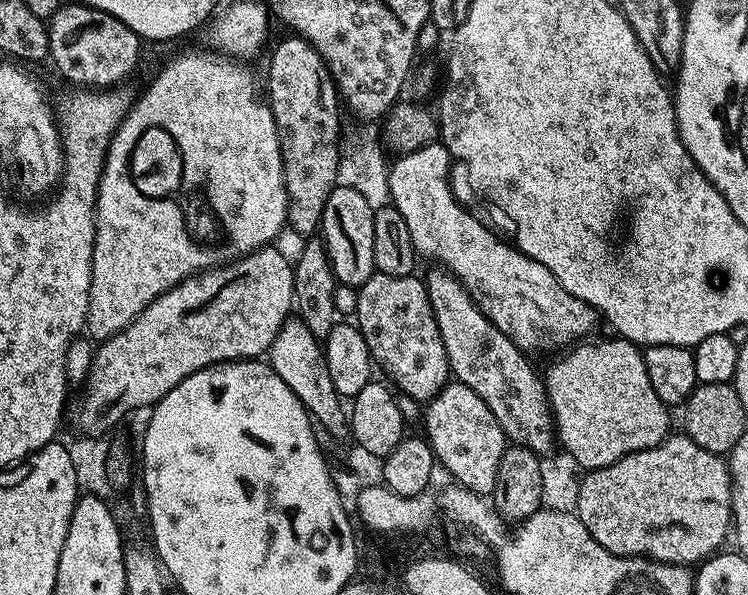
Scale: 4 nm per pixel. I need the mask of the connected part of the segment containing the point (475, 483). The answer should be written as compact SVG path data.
M449 382L432 397L427 408L428 413L424 416L424 424L428 427L426 439L437 461L444 464L453 480L473 494L491 494L498 478L498 466L504 457L506 437L486 402L482 402L470 386Z

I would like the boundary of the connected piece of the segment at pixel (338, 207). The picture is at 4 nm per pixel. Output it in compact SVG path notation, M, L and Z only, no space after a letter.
M336 186L326 198L324 214L319 227L322 229L322 239L332 264L333 274L341 285L365 284L372 276L376 267L374 262L374 210L370 202L353 188Z

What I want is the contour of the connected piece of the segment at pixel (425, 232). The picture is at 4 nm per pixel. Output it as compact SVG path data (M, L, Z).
M443 146L413 148L388 173L391 207L406 218L410 238L417 253L445 264L460 286L475 301L481 314L514 346L525 354L543 348L564 348L571 340L584 336L598 321L598 313L586 302L576 300L561 286L558 278L542 262L530 258L519 248L499 240L482 221L471 216L456 201L448 185L450 157Z

